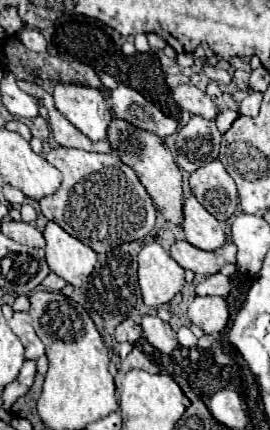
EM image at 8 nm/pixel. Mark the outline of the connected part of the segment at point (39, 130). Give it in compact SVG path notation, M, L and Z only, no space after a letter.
M41 116L31 118L31 120L27 120L27 126L31 128L31 132L33 132L35 138L47 140L47 136L49 136L49 126L47 126L47 120L45 120L45 118L41 118Z

